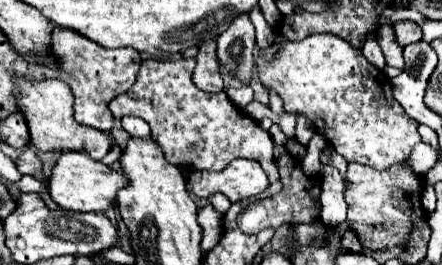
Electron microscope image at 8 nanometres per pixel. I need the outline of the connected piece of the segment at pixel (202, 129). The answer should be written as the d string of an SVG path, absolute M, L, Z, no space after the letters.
M145 59L141 63L135 85L115 97L109 109L115 117L135 115L149 123L151 135L163 147L165 159L181 171L221 171L238 158L255 159L269 178L269 186L257 195L257 200L272 197L282 189L278 168L273 159L273 139L259 127L255 119L235 107L225 93L207 95L191 83L195 59L157 61Z

